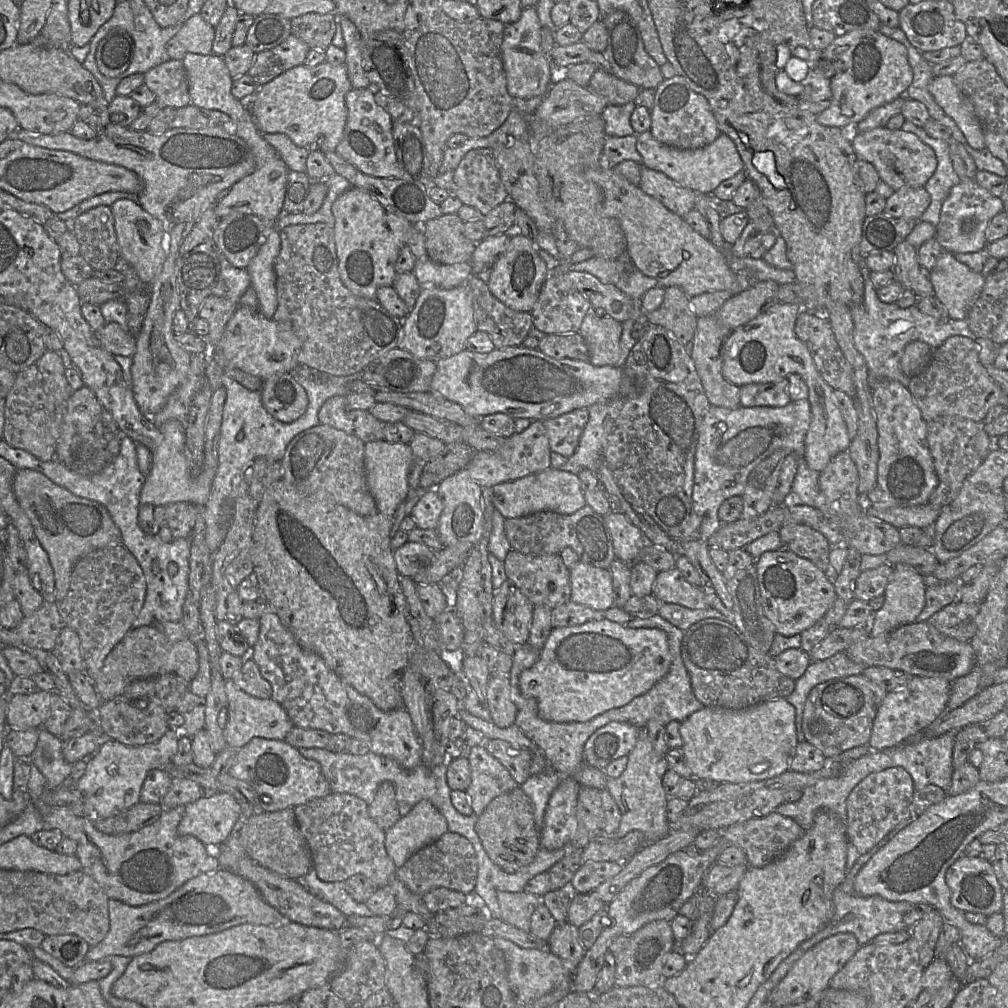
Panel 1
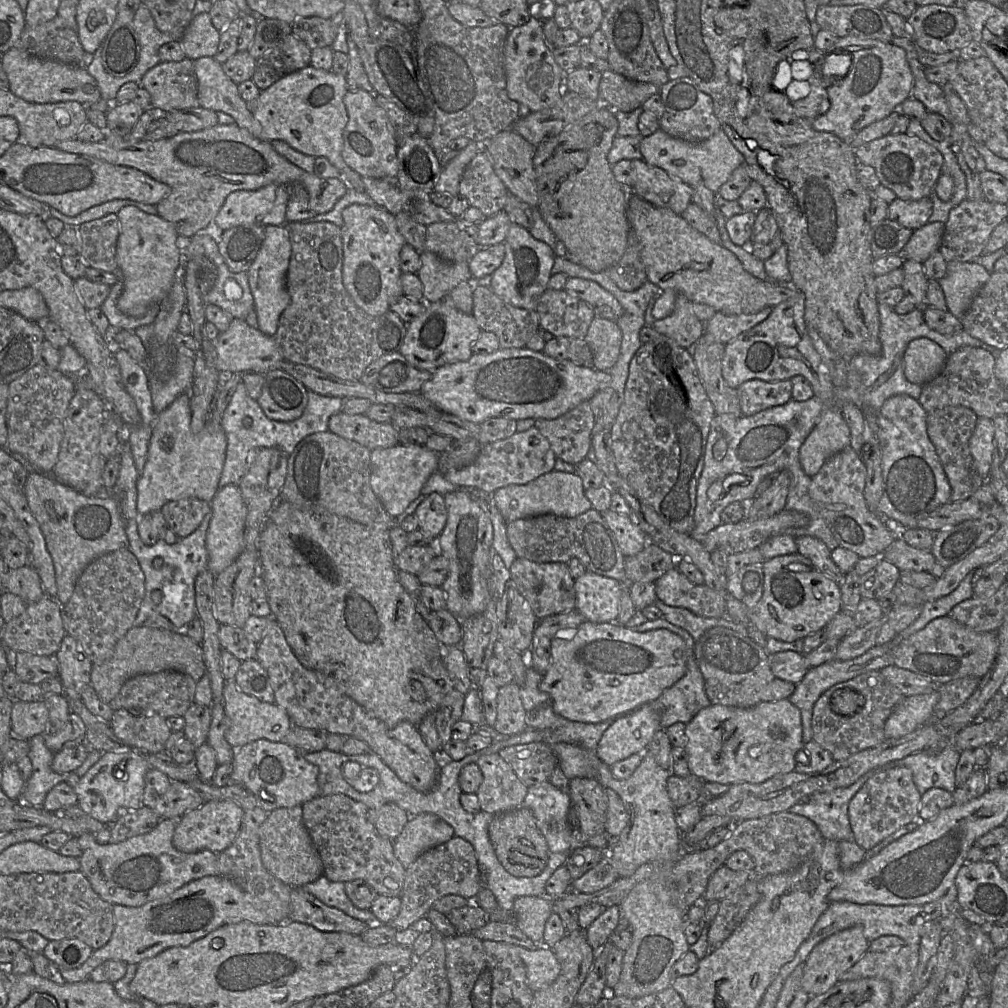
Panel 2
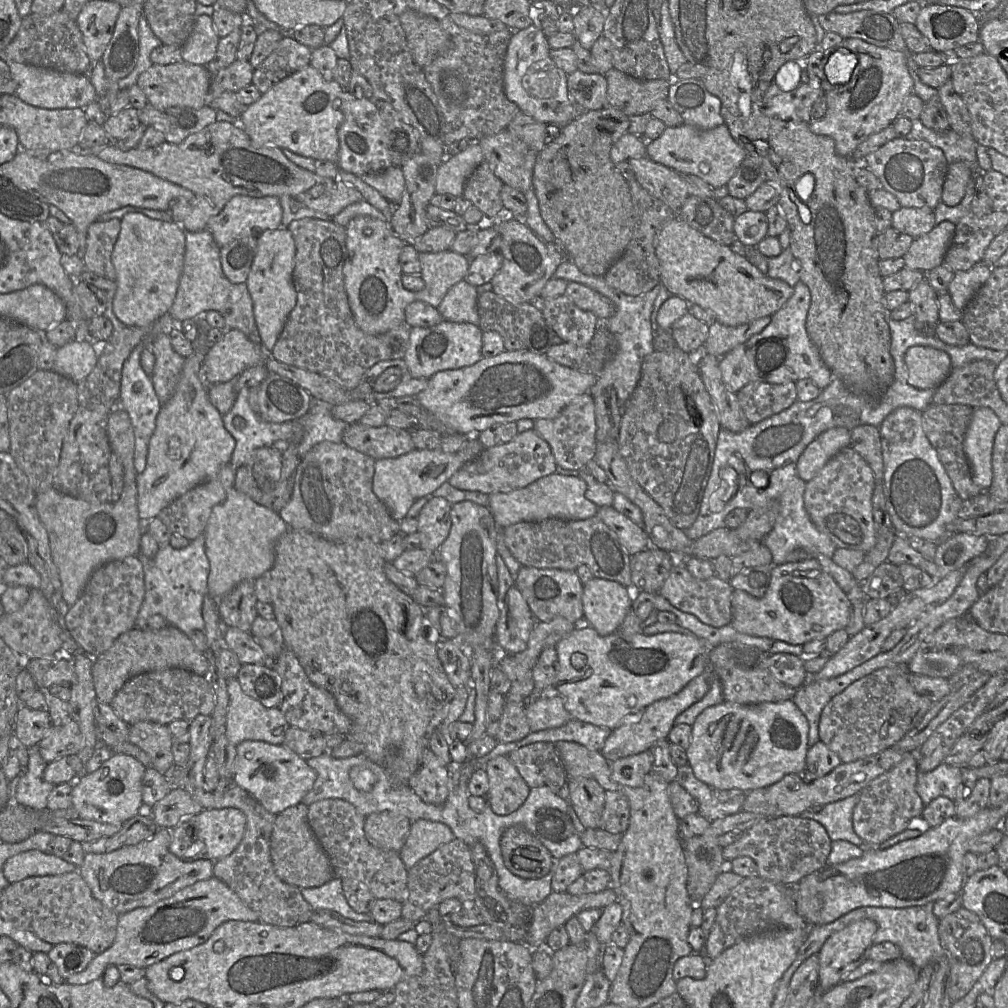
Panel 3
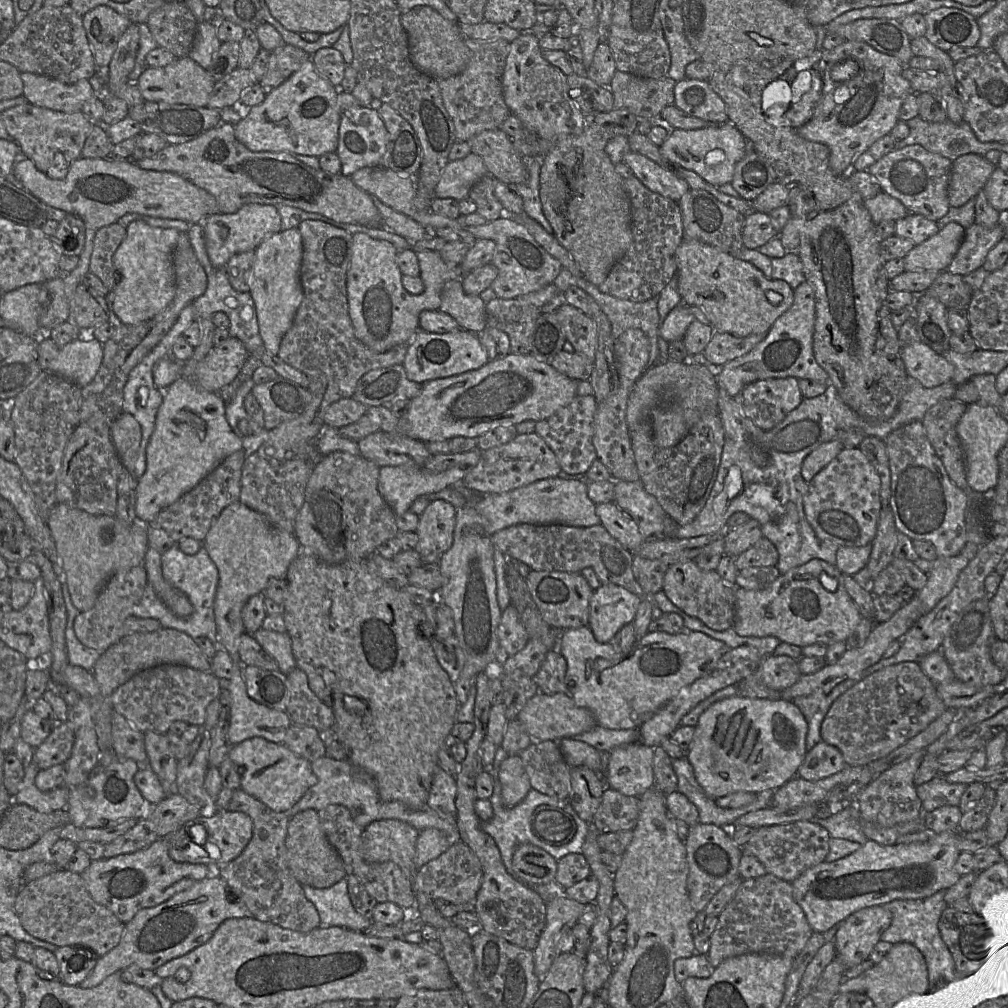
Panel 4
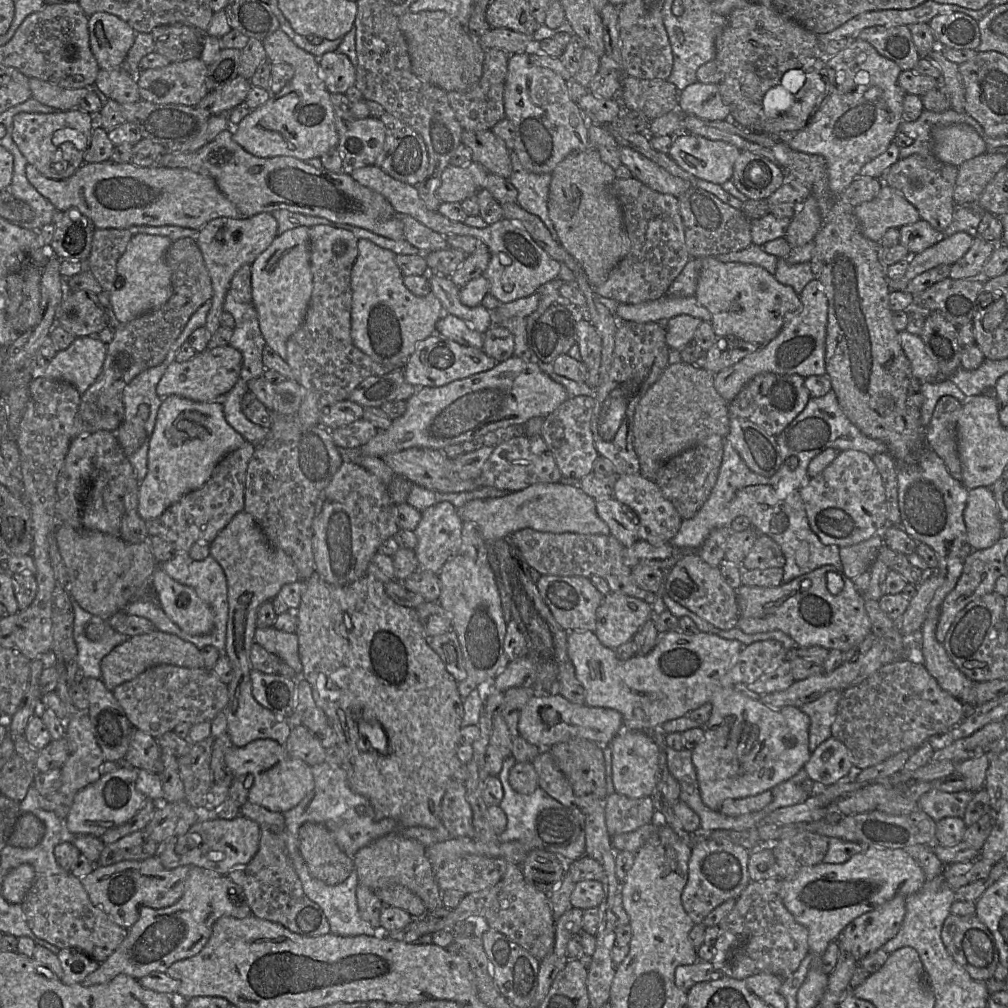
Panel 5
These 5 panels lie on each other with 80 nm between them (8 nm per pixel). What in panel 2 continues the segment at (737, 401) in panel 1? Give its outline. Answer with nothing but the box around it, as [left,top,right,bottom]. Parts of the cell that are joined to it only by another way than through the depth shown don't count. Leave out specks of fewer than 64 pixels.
[692,332,743,415]

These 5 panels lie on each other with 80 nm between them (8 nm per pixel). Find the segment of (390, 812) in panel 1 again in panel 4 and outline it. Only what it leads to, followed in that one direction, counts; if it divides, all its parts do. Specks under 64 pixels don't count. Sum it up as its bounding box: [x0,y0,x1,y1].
[361,819,419,877]

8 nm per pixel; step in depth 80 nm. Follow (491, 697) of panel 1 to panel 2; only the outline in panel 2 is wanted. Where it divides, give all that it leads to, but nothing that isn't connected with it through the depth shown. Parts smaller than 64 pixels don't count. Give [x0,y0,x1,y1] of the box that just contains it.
[494,682,527,736]

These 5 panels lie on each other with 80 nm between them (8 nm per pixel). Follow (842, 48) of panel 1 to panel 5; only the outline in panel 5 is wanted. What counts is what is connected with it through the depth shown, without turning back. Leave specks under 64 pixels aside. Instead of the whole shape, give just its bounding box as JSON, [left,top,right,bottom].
[782,39,906,196]

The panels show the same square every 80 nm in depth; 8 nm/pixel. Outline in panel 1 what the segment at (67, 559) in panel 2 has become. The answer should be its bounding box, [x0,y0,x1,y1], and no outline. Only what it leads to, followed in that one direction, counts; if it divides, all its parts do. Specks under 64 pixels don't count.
[13,469,122,602]

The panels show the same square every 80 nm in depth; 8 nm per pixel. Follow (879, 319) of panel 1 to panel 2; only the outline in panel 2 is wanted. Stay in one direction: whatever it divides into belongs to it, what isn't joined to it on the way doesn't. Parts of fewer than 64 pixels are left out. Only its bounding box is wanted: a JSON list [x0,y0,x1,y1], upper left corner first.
[834,303,1000,413]

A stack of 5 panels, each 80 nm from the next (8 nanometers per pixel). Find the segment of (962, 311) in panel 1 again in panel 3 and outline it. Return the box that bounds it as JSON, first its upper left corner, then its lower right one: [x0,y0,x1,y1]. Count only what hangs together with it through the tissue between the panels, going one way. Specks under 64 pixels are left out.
[948,262,992,311]

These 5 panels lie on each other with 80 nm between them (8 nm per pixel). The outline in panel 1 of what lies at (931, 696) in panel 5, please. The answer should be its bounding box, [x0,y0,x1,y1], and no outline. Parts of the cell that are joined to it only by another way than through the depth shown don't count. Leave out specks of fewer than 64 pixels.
[802,675,888,758]

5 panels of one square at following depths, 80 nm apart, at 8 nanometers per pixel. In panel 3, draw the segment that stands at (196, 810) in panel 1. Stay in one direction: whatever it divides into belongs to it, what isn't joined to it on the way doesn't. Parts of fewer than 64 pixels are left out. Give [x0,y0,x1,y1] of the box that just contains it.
[169,807,246,862]

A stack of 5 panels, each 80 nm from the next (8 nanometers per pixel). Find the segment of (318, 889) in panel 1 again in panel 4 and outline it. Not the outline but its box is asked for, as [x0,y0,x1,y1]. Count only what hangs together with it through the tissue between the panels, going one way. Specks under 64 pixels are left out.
[302,879,375,932]

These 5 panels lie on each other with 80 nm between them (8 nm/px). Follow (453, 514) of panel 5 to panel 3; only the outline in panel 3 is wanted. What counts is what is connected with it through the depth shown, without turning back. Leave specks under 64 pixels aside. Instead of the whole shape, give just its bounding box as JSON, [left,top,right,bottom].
[417,496,451,554]

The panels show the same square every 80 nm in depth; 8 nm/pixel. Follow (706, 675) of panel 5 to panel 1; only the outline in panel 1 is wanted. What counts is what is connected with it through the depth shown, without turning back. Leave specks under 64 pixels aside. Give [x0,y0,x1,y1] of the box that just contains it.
[519,619,798,783]

